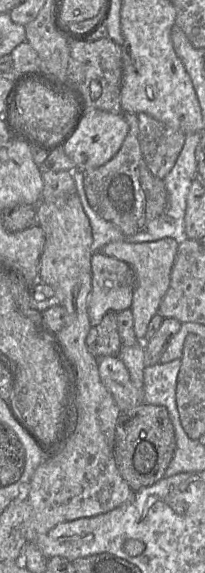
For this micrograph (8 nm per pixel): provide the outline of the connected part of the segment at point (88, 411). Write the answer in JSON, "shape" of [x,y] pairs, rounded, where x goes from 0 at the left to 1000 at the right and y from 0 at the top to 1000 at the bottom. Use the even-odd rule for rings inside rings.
{"shape":[[[376,337],[273,353],[200,349],[171,365],[176,389],[220,410],[220,428],[195,449],[190,490],[263,504],[293,525],[288,532],[322,539],[317,567],[273,579],[273,585],[307,604],[317,620],[346,632],[356,702],[317,763],[288,773],[205,784],[210,805],[122,848],[112,866],[156,887],[146,914],[122,930],[132,946],[171,946],[195,934],[229,930],[288,913],[532,894],[644,874],[659,866],[659,859],[585,829],[556,798],[556,766],[585,714],[488,661],[478,625],[434,613],[420,602],[420,588],[444,574],[424,543],[429,517],[449,503],[444,450],[454,440],[444,428],[454,415],[439,386]]]}

